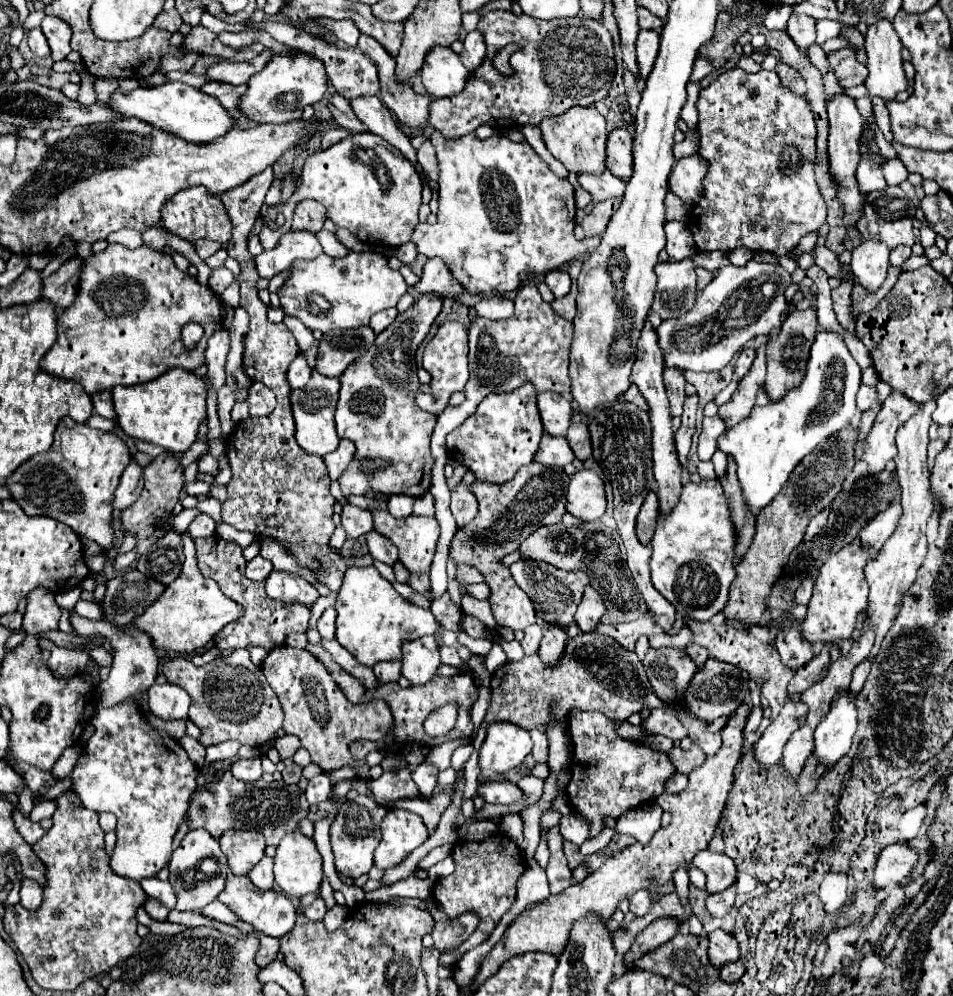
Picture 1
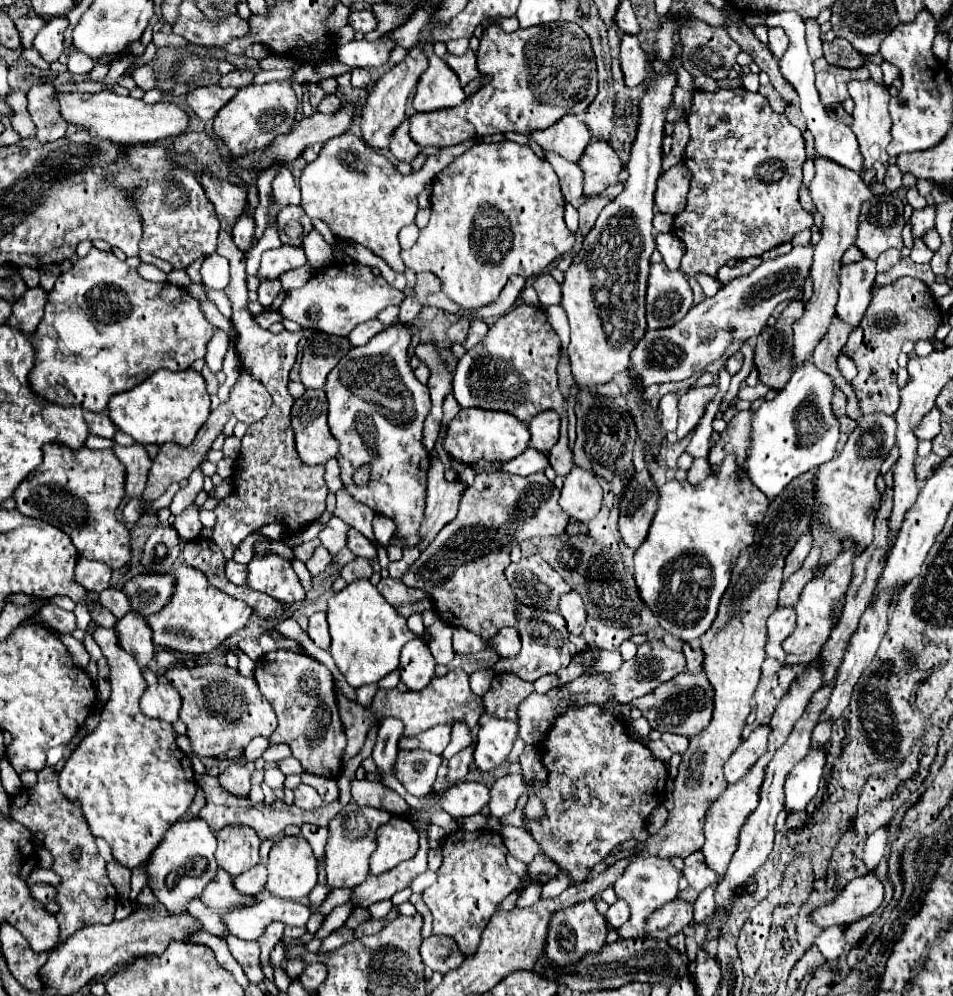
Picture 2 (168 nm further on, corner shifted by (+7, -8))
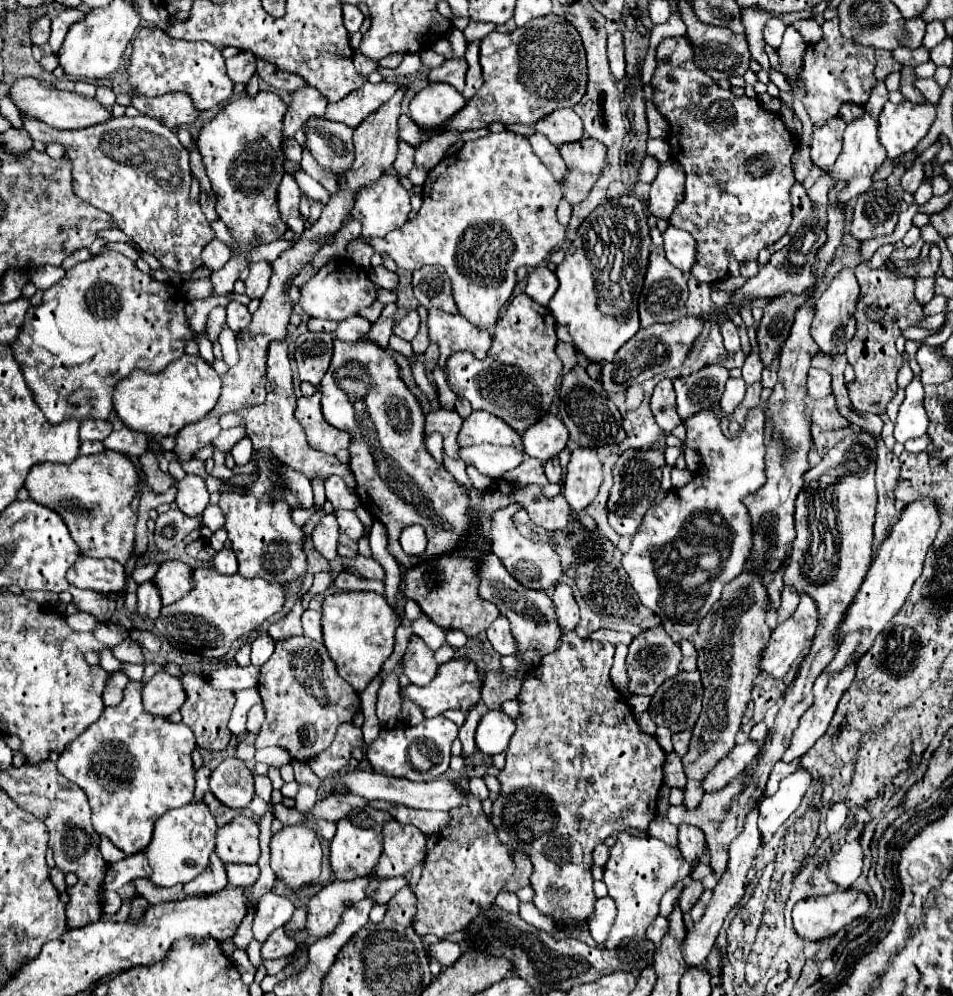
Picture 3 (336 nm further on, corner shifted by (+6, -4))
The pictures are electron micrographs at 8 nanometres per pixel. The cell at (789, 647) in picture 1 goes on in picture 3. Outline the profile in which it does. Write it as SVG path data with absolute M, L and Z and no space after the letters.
M784 586L784 590L782 590L782 604L780 604L780 608L776 610L778 622L788 620L788 616L794 614L798 602L800 602L800 594L796 594L796 590L792 590L792 586Z

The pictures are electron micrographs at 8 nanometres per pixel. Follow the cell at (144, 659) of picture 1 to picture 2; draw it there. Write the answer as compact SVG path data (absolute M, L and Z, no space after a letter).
M129 612L121 620L117 620L115 632L119 634L119 646L123 646L123 650L127 650L127 654L131 654L139 662L139 668L149 668L155 656L155 646L151 628L147 626L145 618Z

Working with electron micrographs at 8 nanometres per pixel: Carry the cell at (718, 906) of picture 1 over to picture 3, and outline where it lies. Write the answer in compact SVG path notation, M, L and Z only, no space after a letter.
M704 890L704 892L702 892L702 896L700 896L700 900L692 906L692 910L690 910L688 914L690 914L690 918L692 918L694 922L698 922L698 920L702 918L702 914L704 914L704 910L706 910L706 906L708 906L710 898L712 898L712 890Z

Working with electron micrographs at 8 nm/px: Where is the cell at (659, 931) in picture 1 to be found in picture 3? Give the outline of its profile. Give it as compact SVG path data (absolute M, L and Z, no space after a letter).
M690 880L690 882L684 886L682 894L680 894L680 908L682 908L682 912L688 912L688 910L696 904L696 900L700 898L702 892L704 892L702 882L698 882L698 880Z

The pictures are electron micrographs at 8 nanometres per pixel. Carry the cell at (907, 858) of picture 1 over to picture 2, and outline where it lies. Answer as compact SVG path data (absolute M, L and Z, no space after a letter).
M867 872L851 880L833 904L817 908L811 914L811 920L821 928L829 928L833 924L851 924L873 914L881 906L881 902L883 882L873 872Z

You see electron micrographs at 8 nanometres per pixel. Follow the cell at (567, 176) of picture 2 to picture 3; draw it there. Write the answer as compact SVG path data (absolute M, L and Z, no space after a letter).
M532 134L532 136L528 136L528 142L532 144L532 150L540 158L540 162L544 162L544 166L552 172L552 176L558 182L562 182L568 170L566 170L562 156L556 150L556 146L552 146L552 142L548 142L548 138L544 138L544 134Z

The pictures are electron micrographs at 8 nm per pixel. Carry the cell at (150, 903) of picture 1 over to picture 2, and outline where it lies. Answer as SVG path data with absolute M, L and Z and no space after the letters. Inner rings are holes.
M191 818L187 822L179 820L165 832L165 838L155 848L145 868L149 874L151 890L155 892L159 902L167 910L171 910L171 914L179 914L179 910L187 912L189 902L199 898L199 894L203 894L203 890L207 888L207 882L215 878L217 874L217 862L213 856L215 848L217 848L215 834L209 830L207 822L199 818ZM193 868L201 868L201 870L195 874Z

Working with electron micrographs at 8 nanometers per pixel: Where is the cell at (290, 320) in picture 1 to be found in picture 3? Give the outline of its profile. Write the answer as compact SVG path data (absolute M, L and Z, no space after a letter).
M230 302L226 306L226 312L228 312L228 326L236 332L240 328L244 328L248 322L250 322L250 312L244 304L238 304L238 302Z

